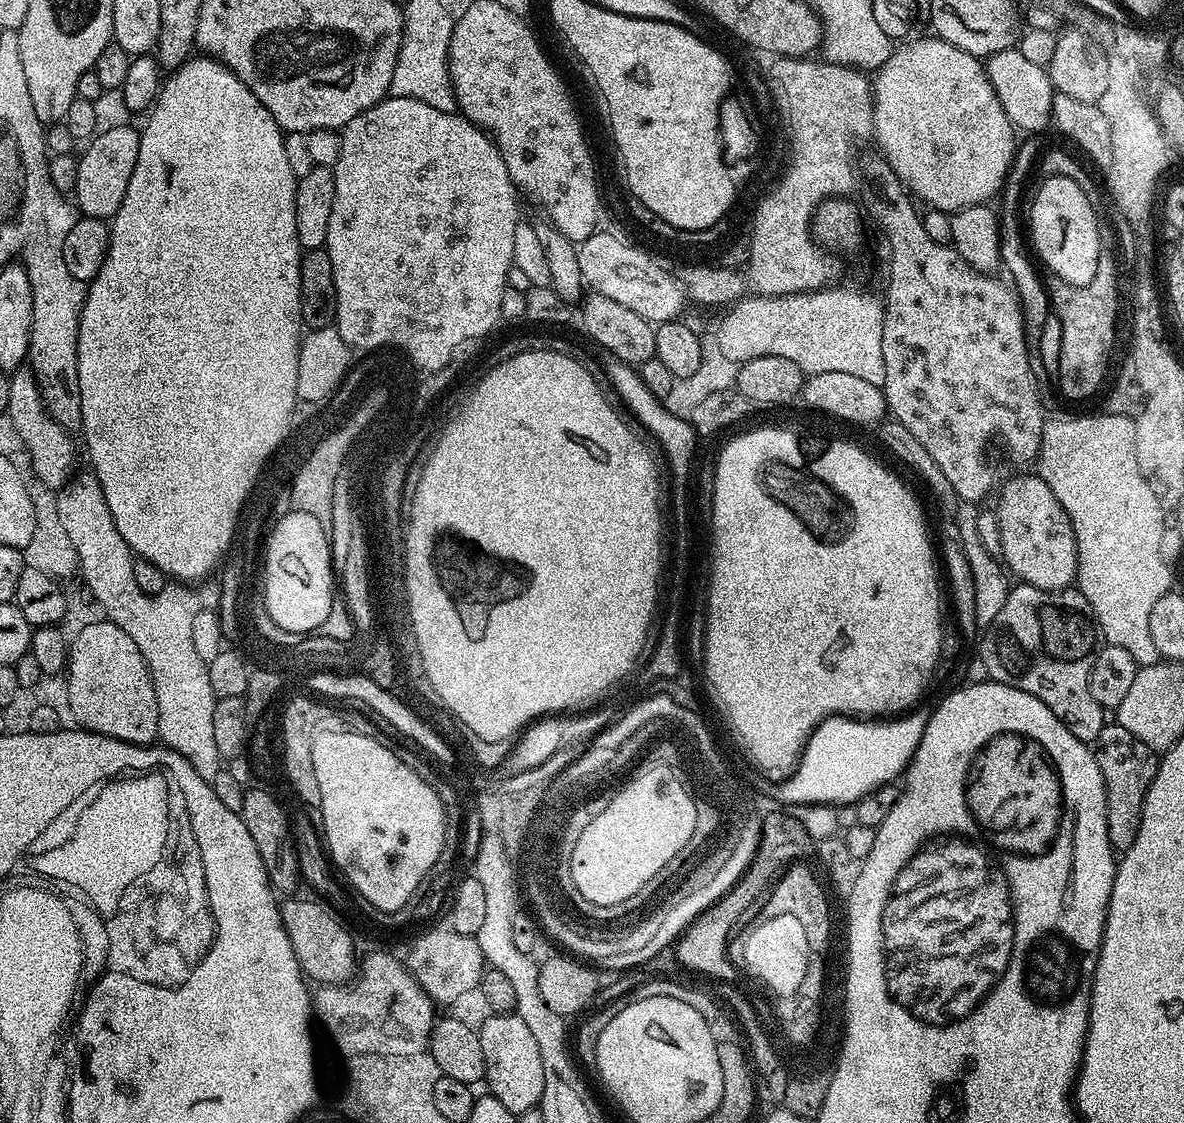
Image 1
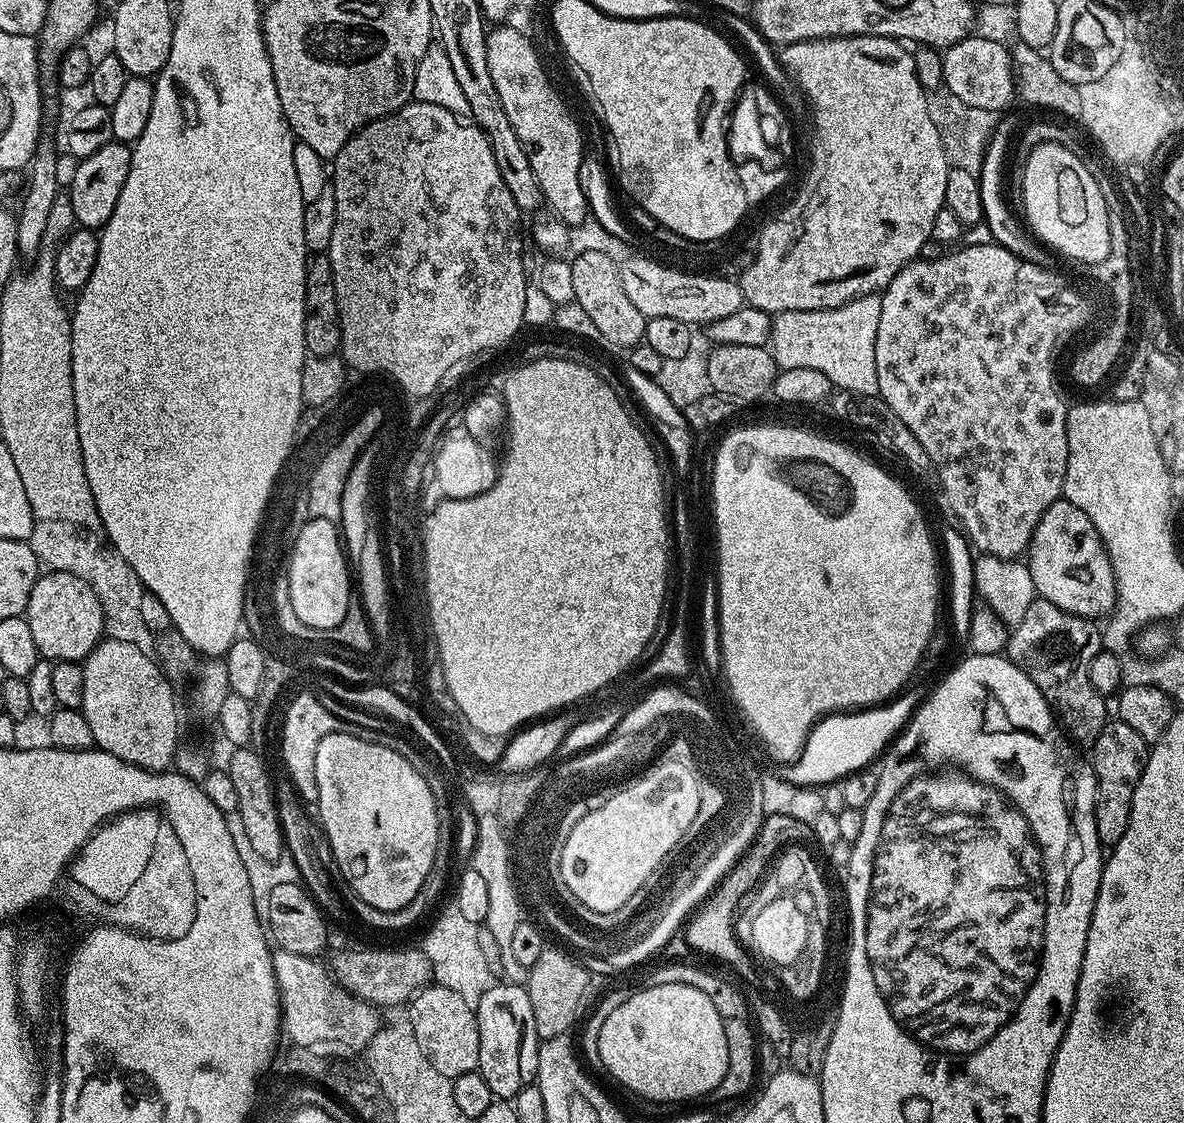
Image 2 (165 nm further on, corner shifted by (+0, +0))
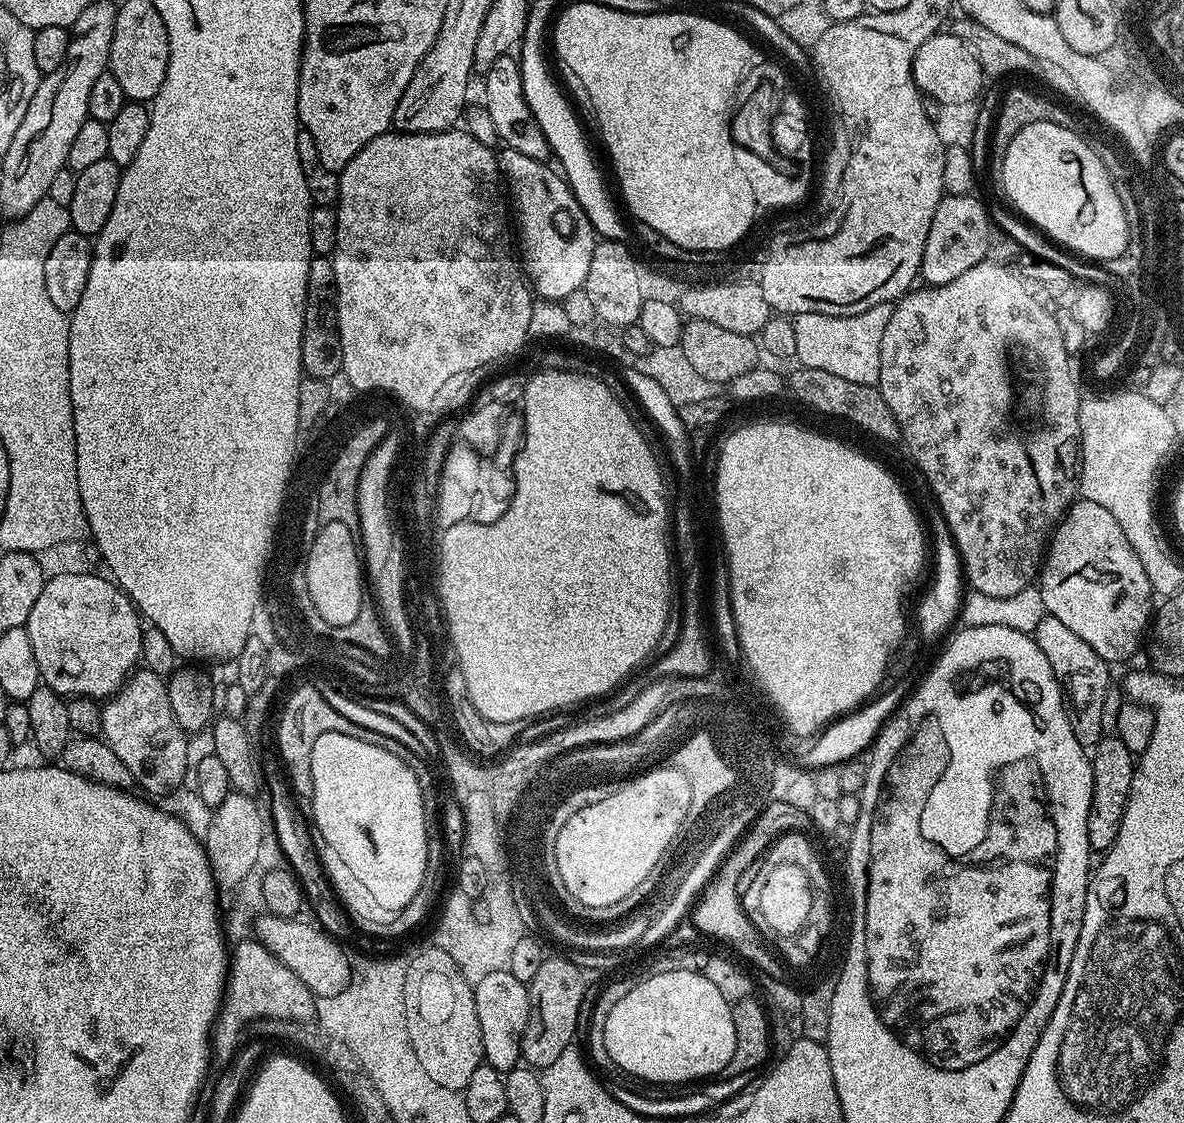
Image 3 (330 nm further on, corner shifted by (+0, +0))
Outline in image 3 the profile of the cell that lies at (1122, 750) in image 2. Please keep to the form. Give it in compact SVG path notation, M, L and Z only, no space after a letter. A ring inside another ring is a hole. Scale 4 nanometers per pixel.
M1115 734L1101 736L1099 742L1094 745L1090 759L1092 762L1092 801L1088 811L1086 834L1089 849L1093 853L1103 854L1114 846L1118 838L1126 802L1130 798L1130 786L1136 773L1136 760L1134 753L1126 750L1126 742L1119 740Z

